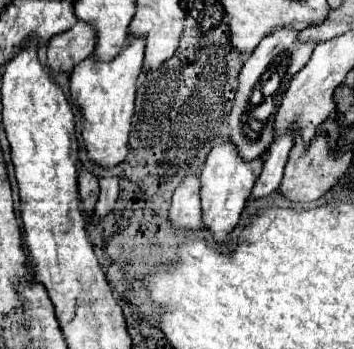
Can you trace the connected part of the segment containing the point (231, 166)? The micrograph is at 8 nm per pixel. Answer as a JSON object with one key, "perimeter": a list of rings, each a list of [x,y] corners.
{"perimeter":[[[231,139],[215,141],[211,153],[207,155],[207,161],[201,169],[201,209],[203,209],[203,225],[213,231],[215,241],[225,241],[231,229],[239,223],[239,215],[245,207],[247,197],[251,195],[251,189],[255,185],[255,179],[259,177],[263,167],[263,159],[245,161]]]}

